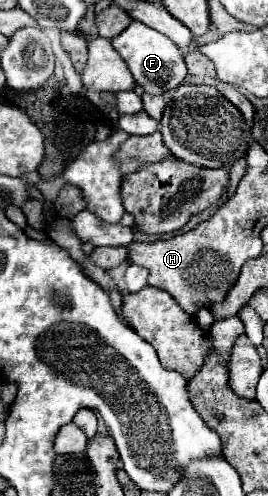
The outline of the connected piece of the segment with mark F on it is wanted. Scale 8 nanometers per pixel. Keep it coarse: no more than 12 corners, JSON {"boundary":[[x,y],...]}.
{"boundary":[[132,21],[110,43],[146,93],[188,73],[166,35]]}

